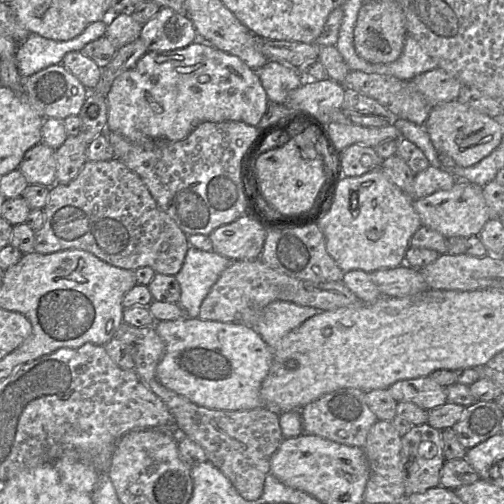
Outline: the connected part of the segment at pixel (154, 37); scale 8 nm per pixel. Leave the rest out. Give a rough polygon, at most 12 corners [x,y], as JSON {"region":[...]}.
{"region":[[162,7],[142,26],[148,51],[188,46],[198,35],[187,15]]}

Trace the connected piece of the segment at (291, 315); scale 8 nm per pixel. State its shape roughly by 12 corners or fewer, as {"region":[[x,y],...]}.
{"region":[[274,301],[255,329],[273,351],[286,334],[319,312]]}

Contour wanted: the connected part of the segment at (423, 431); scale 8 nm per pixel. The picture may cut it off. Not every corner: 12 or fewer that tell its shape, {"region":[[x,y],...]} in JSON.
{"region":[[414,425],[401,437],[406,497],[440,485],[441,431]]}

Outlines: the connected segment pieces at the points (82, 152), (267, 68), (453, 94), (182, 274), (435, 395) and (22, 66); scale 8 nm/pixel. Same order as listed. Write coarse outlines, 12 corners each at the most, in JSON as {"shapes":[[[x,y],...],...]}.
{"shapes":[[[68,136],[55,150],[56,183],[77,177],[88,145]],[[267,61],[257,73],[269,101],[284,103],[300,70]],[[440,67],[413,81],[432,104],[456,100],[459,80]],[[190,246],[175,275],[178,304],[198,317],[203,300],[232,262]],[[430,376],[399,380],[388,391],[398,403],[429,411],[448,402]],[[108,19],[77,37],[54,41],[30,34],[19,42],[16,63],[25,80],[61,64],[67,53],[105,36]]]}

